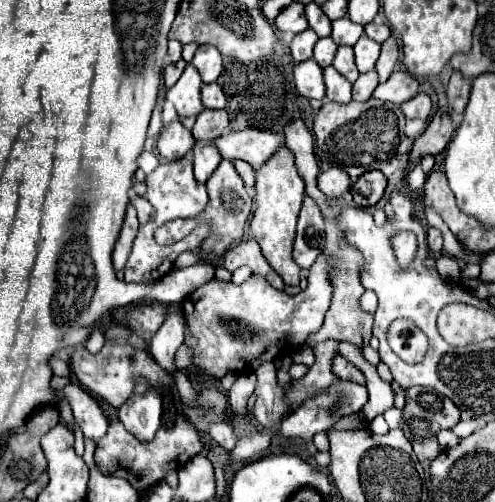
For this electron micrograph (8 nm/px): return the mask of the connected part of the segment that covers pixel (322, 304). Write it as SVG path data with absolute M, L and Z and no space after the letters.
M322 255L308 269L306 291L300 291L294 297L274 289L260 275L250 275L242 285L218 279L208 281L182 303L188 327L202 347L202 361L194 361L194 365L212 377L222 379L228 371L244 371L252 365L260 365L262 361L274 361L296 351L306 343L308 335L322 327L330 305L330 293L332 287L324 271Z

